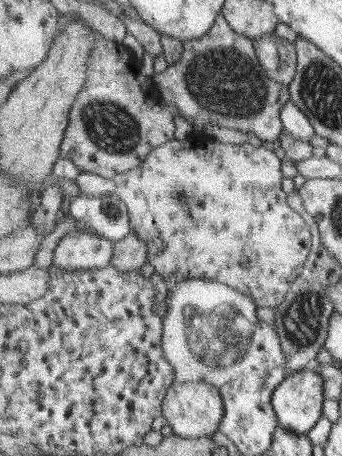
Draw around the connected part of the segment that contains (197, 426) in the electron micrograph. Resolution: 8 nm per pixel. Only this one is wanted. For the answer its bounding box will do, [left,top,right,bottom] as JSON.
[163,382,225,438]

